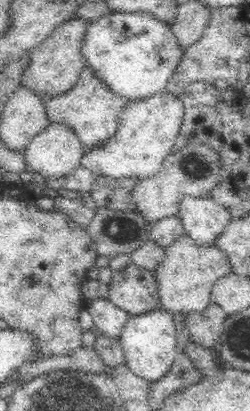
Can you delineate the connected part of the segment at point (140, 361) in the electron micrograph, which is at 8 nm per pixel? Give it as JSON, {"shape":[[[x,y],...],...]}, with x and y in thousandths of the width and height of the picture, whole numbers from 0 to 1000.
{"shape":[[[620,749],[560,764],[520,764],[480,818],[508,888],[548,912],[600,929],[652,917],[700,878],[708,852],[696,762],[668,749]]]}

